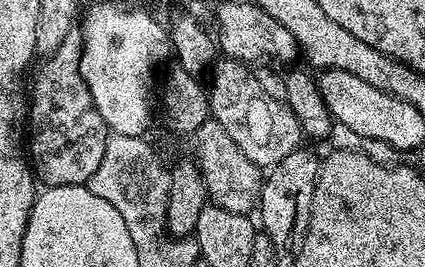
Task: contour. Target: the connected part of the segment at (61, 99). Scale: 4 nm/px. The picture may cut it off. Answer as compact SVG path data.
M79 32L69 33L62 40L60 47L42 59L39 71L35 74L35 83L29 86L29 165L34 177L44 187L81 186L86 184L97 172L101 156L105 154L109 131L101 112L93 104L93 98L85 80L79 74L79 54L83 51L83 35Z

